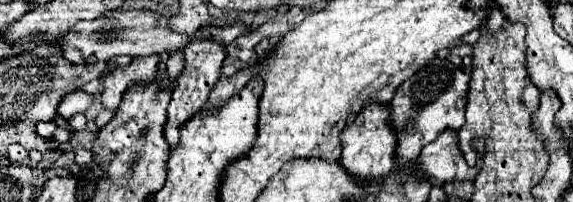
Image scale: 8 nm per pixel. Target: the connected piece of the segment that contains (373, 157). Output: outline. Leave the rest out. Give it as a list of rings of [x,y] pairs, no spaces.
[[[367,102],[363,110],[357,114],[355,122],[347,126],[341,134],[343,140],[343,154],[341,164],[359,180],[379,180],[387,176],[395,166],[395,148],[397,148],[397,136],[395,128],[391,128],[391,106],[389,104],[371,104]]]

